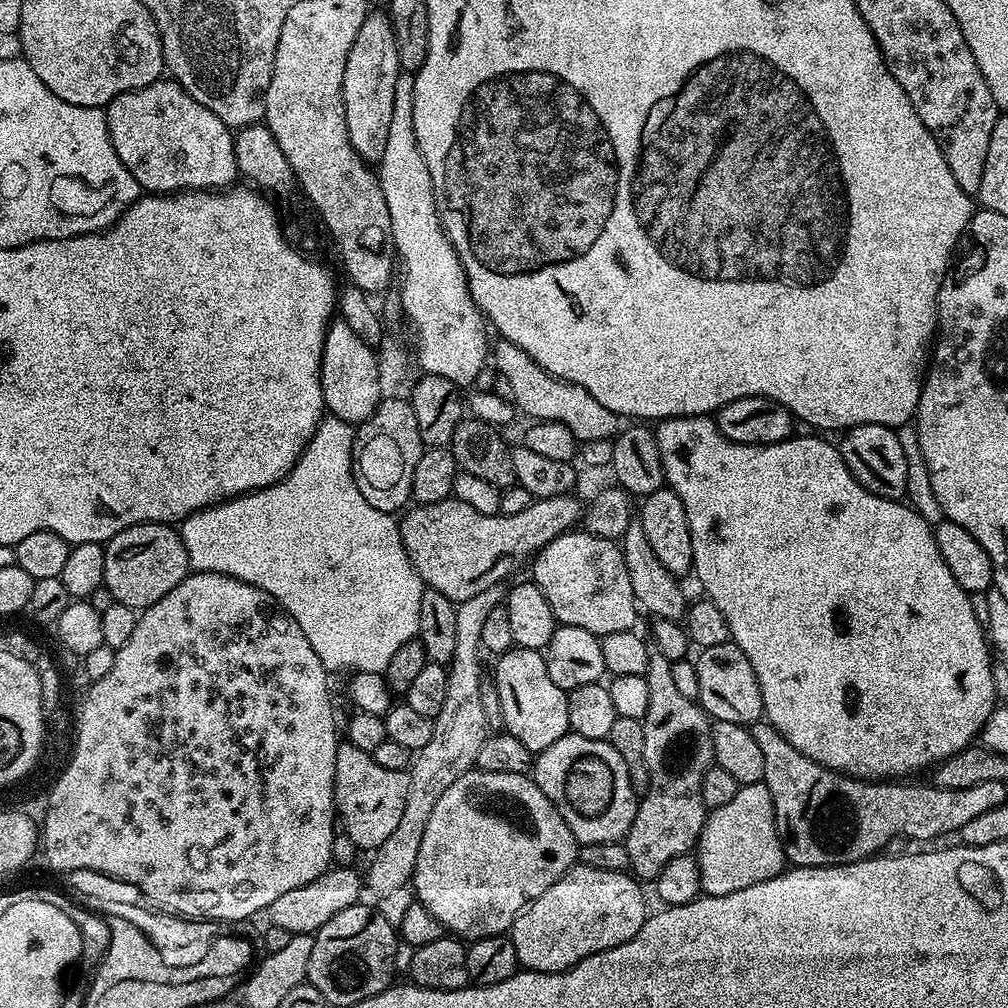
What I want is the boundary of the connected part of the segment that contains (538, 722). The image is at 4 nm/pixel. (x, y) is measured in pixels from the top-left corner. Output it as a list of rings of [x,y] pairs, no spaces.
[[[513,646],[497,660],[500,661],[496,664],[494,679],[508,733],[533,754],[539,754],[546,746],[554,746],[558,738],[569,735],[568,692],[550,679],[543,651]]]

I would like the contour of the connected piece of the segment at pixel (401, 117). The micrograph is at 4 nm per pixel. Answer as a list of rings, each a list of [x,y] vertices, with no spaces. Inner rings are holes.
[[[401,71],[395,83],[394,115],[390,121],[386,151],[382,153],[378,165],[382,198],[386,198],[386,210],[390,210],[390,230],[398,257],[400,311],[403,319],[405,321],[408,319],[408,324],[416,335],[415,363],[417,360],[424,367],[423,371],[427,375],[450,378],[450,382],[454,382],[457,386],[465,386],[464,384],[472,386],[475,385],[478,374],[490,360],[489,329],[486,327],[484,315],[481,314],[480,308],[470,294],[470,286],[464,273],[464,263],[460,261],[460,255],[454,250],[446,231],[445,221],[440,219],[440,212],[436,208],[430,166],[426,166],[426,158],[422,158],[422,150],[414,134],[414,80],[413,73]]]

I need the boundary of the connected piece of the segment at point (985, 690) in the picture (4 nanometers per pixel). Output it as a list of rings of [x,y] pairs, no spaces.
[[[711,415],[662,420],[654,431],[667,487],[678,494],[682,506],[686,506],[694,576],[704,587],[703,595],[722,610],[731,643],[738,645],[754,666],[767,723],[774,725],[794,750],[845,776],[884,782],[889,778],[911,777],[908,776],[911,772],[931,769],[964,748],[973,747],[985,722],[998,707],[991,678],[994,656],[985,625],[980,616],[976,617],[973,597],[954,582],[954,574],[950,574],[950,566],[946,566],[938,550],[933,525],[924,521],[907,503],[882,498],[863,488],[848,471],[839,447],[828,440],[819,440],[816,437],[819,435],[793,434],[773,444],[743,444],[726,438]]]

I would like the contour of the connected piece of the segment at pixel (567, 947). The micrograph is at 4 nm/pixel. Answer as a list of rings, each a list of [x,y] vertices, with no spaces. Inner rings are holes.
[[[577,863],[568,869],[562,878],[558,878],[558,882],[554,882],[546,889],[542,895],[533,900],[529,900],[524,908],[516,916],[516,920],[512,923],[510,929],[510,939],[514,950],[516,951],[516,962],[521,969],[529,972],[566,972],[569,968],[573,968],[578,962],[582,962],[586,958],[590,958],[594,954],[598,954],[602,950],[610,950],[614,946],[622,946],[622,942],[630,942],[630,938],[634,938],[634,934],[638,934],[638,930],[642,930],[644,921],[650,915],[650,907],[644,901],[644,892],[639,888],[641,885],[628,872],[611,872],[610,870],[594,870],[590,866]]]

